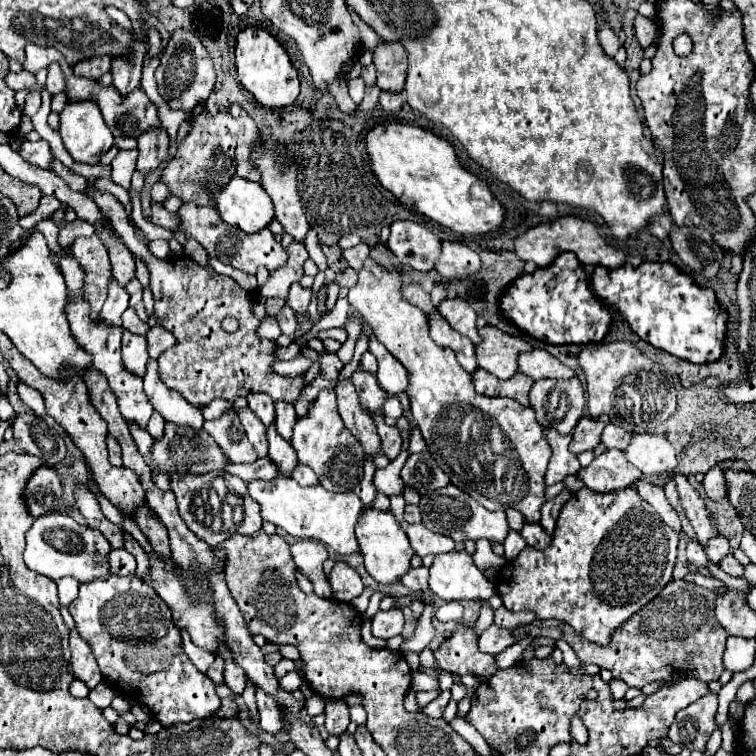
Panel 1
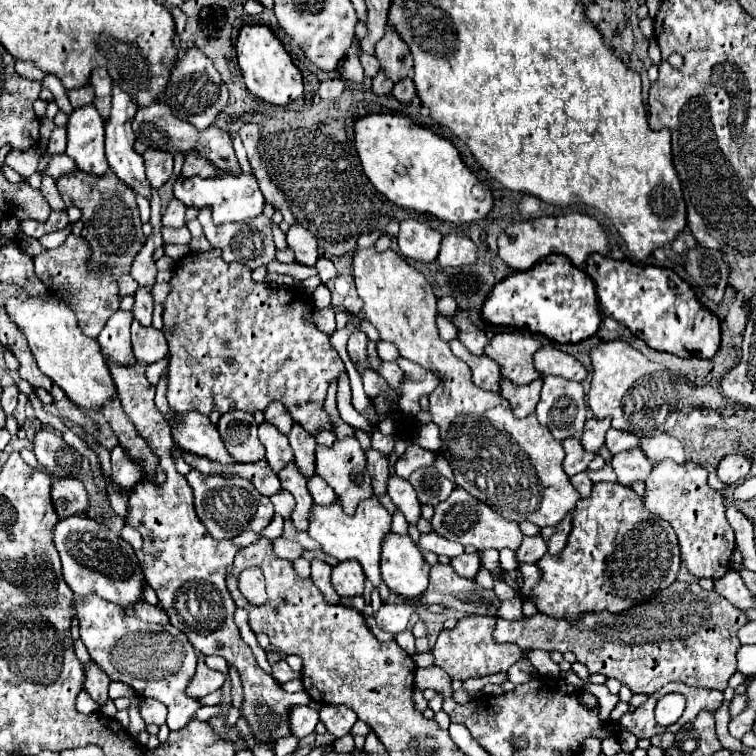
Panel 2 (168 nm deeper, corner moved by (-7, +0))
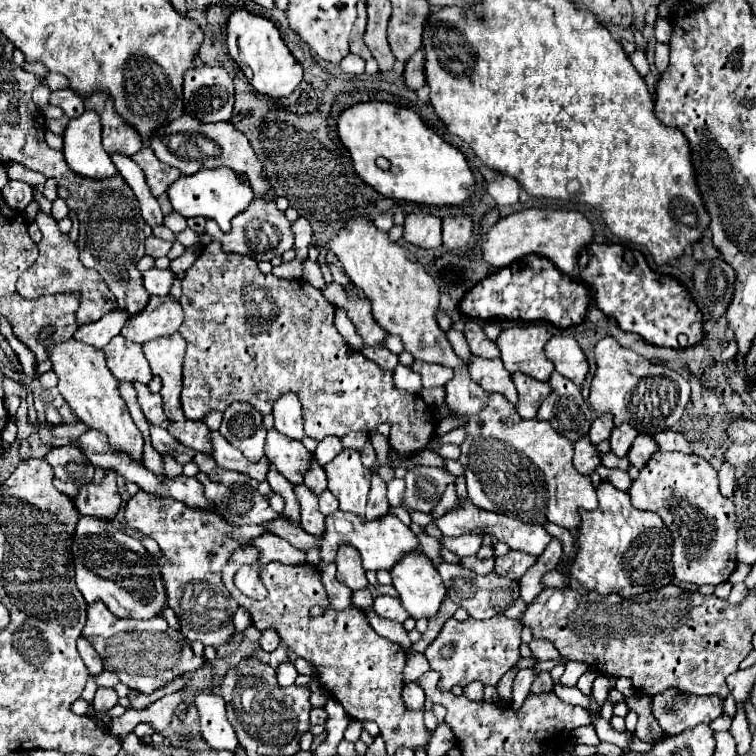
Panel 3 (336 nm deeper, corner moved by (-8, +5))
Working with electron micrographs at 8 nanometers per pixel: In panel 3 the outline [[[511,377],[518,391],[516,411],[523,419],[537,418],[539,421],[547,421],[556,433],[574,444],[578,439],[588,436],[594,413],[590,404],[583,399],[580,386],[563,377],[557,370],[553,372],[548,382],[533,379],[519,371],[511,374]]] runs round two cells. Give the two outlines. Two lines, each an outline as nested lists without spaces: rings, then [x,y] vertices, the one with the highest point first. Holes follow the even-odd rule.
[[[557,370],[548,383],[551,393],[541,403],[536,418],[547,421],[556,433],[575,444],[578,439],[588,436],[594,417],[593,410],[583,399],[580,386],[563,377]]]
[[[525,373],[511,374],[512,381],[518,391],[518,400],[516,401],[516,411],[523,419],[536,418],[537,412],[543,400],[551,393],[551,387],[548,382],[533,379]]]

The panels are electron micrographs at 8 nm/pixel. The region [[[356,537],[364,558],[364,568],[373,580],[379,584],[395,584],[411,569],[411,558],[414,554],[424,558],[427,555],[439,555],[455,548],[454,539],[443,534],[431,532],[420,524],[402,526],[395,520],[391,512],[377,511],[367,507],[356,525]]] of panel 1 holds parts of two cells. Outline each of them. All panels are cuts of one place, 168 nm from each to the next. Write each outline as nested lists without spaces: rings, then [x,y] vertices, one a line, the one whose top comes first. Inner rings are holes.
[[[367,507],[356,525],[356,537],[364,558],[364,568],[379,584],[395,584],[411,569],[411,558],[415,552],[410,546],[404,526],[400,525],[391,512],[377,511]]]
[[[423,523],[405,525],[404,531],[407,533],[412,550],[420,558],[427,555],[443,554],[455,548],[454,539],[431,532],[431,530],[423,526]]]

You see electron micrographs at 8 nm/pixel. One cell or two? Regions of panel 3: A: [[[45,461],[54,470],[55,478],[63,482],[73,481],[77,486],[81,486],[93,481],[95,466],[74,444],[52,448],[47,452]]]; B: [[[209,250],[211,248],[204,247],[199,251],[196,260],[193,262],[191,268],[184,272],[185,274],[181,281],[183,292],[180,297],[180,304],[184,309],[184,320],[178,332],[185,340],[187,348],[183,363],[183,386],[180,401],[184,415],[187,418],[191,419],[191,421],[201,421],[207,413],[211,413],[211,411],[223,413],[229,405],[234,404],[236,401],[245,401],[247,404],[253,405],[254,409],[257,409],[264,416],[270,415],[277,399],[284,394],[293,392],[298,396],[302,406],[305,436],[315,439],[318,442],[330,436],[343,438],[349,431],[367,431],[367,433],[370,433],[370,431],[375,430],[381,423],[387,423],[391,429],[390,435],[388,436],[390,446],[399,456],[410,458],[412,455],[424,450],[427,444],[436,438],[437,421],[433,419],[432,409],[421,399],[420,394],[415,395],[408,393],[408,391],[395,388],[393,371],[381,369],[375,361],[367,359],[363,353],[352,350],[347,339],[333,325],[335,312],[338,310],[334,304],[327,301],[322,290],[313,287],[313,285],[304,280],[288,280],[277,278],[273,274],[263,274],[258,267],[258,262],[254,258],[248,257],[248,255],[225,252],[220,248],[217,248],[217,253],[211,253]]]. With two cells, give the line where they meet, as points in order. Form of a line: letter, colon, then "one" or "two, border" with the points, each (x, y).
A: one
B: one

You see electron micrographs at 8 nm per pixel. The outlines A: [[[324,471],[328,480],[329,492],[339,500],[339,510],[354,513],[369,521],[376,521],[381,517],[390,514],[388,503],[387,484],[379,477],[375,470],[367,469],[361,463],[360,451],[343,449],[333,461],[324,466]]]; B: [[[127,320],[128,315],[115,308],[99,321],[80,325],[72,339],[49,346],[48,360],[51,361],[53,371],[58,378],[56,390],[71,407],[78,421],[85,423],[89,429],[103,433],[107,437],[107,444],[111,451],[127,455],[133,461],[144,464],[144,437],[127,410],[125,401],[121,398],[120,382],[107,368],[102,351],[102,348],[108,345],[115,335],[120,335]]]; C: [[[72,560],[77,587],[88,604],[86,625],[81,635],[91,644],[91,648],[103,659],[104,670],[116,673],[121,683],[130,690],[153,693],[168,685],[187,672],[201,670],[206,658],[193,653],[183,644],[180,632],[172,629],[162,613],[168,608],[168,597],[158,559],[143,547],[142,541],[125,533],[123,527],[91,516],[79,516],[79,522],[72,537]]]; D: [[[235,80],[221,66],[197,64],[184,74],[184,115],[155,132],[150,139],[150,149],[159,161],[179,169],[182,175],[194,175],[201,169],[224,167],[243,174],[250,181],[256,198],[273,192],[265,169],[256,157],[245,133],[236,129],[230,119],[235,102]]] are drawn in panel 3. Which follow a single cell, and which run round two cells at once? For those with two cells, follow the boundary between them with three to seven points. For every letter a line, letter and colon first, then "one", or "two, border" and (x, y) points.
A: two, border (374, 470), (371, 473), (370, 487), (365, 503), (365, 515)
B: two, border (72, 338), (87, 343), (101, 349)
C: two, border (88, 604), (100, 600), (114, 614), (125, 619), (139, 620), (158, 615), (161, 616)
D: two, border (184, 114), (191, 114), (202, 122), (229, 122)

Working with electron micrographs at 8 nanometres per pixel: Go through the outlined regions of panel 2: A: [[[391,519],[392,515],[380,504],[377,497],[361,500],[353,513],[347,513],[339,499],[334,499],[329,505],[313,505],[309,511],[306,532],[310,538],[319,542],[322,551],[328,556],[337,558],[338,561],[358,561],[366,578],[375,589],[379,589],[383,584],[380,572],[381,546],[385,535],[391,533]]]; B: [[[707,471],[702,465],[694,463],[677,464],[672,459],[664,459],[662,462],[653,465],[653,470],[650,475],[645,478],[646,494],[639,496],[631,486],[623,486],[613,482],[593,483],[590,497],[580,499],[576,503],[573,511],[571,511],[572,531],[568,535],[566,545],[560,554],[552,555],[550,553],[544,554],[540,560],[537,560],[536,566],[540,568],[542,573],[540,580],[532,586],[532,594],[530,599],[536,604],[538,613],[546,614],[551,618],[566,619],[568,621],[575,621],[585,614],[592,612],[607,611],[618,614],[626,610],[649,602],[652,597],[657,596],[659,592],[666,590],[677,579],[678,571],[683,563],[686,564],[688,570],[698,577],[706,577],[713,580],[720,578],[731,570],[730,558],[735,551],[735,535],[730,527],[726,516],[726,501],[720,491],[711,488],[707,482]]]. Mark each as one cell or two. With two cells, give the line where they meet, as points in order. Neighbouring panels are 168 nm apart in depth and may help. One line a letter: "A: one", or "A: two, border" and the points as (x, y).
A: one
B: two, border (643, 496), (645, 506), (673, 529), (683, 562)

